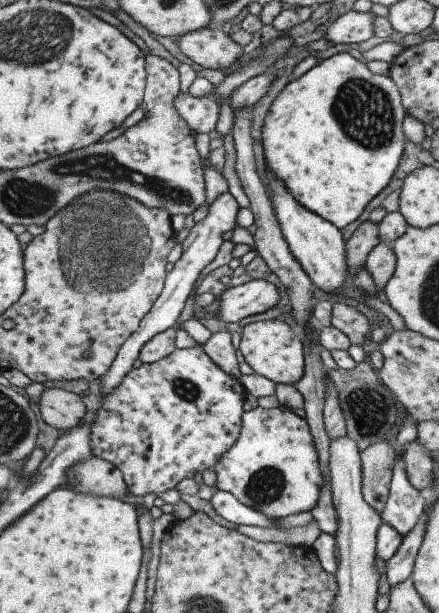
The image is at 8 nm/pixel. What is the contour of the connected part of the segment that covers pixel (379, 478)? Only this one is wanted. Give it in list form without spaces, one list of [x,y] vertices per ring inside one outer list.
[[[384,440],[369,445],[359,453],[361,497],[378,514],[387,501],[391,467],[395,459],[397,459],[397,449]]]

